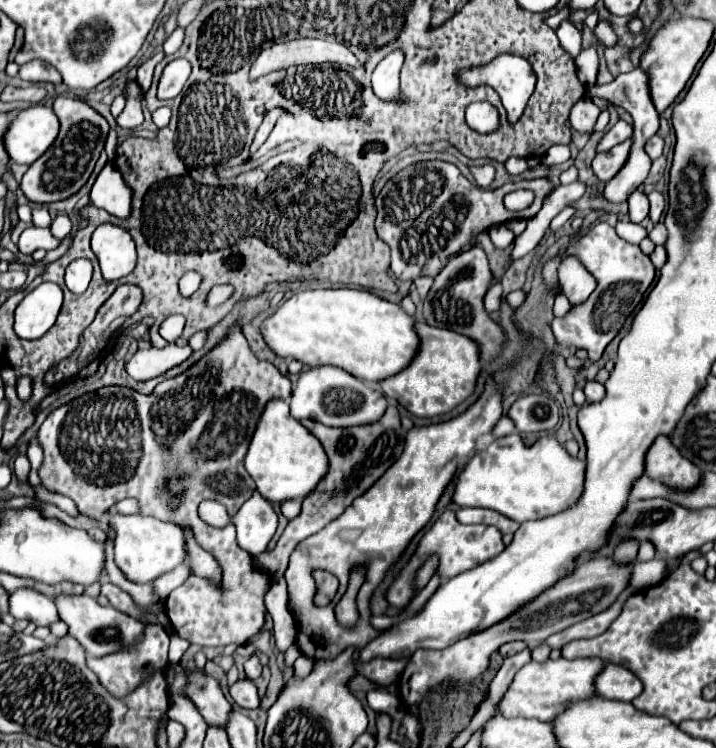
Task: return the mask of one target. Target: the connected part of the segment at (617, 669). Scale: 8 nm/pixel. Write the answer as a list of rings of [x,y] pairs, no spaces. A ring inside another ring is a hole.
[[[606,664],[602,674],[596,678],[596,692],[610,700],[632,702],[642,694],[642,684],[628,668]]]

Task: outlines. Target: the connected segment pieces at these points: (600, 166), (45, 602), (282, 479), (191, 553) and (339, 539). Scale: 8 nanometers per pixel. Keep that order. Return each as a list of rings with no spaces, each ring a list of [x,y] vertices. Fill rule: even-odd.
[[[626,140],[618,146],[614,146],[612,150],[594,156],[592,170],[598,176],[598,180],[608,182],[614,178],[614,174],[618,174],[618,168],[622,168],[622,164],[626,164],[626,156],[630,154],[630,144],[632,144],[632,140]]]
[[[28,588],[10,594],[10,614],[14,618],[26,618],[36,626],[50,626],[60,620],[56,604],[48,596]]]
[[[270,400],[252,436],[244,466],[252,476],[256,490],[266,500],[282,504],[286,500],[304,500],[308,492],[314,492],[316,484],[320,484],[322,476],[328,472],[328,456],[320,440],[290,416],[286,400]]]
[[[184,530],[184,534],[186,534],[186,548],[188,548],[188,564],[190,564],[192,574],[206,578],[214,584],[222,584],[222,580],[220,580],[222,570],[218,562],[214,560],[214,556],[210,556],[206,550],[202,550],[194,542],[194,536],[190,530]]]
[[[488,380],[484,394],[478,398],[476,404],[472,404],[464,414],[456,416],[454,420],[424,426],[424,428],[412,428],[406,434],[406,446],[400,458],[388,468],[388,472],[374,482],[374,488],[370,492],[364,492],[338,520],[332,520],[322,532],[316,532],[314,536],[302,540],[294,554],[290,556],[290,564],[286,568],[286,582],[288,582],[288,602],[296,618],[296,644],[300,652],[312,660],[328,660],[344,652],[346,648],[354,648],[352,662],[356,666],[356,672],[366,676],[370,682],[376,682],[380,686],[388,686],[398,682],[402,676],[406,664],[410,658],[372,658],[370,662],[362,662],[358,658],[358,652],[372,642],[376,636],[382,634],[382,630],[376,630],[370,624],[370,596],[374,590],[382,584],[388,570],[396,564],[396,560],[402,556],[402,552],[408,548],[412,538],[430,522],[434,516],[436,504],[440,496],[444,494],[446,486],[458,472],[458,468],[466,462],[466,458],[472,456],[476,450],[476,442],[480,436],[490,434],[494,426],[498,424],[502,416],[502,394],[500,388]],[[362,566],[366,570],[366,580],[358,590],[358,610],[360,620],[352,630],[342,628],[334,618],[334,606],[342,598],[342,594],[348,588],[350,572],[354,568]],[[314,570],[326,570],[334,574],[340,580],[340,588],[334,596],[334,600],[328,606],[316,606],[314,604],[314,592],[316,584],[312,578]]]

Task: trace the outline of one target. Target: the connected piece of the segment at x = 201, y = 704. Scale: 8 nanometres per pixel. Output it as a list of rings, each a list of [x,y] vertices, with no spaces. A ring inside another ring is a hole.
[[[188,674],[186,696],[196,704],[208,726],[218,724],[218,728],[226,728],[232,706],[214,678],[202,674]]]

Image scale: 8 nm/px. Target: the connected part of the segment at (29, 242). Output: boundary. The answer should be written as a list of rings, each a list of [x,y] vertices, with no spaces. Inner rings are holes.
[[[26,228],[22,234],[20,234],[20,240],[18,240],[18,250],[22,254],[32,254],[34,250],[38,248],[44,248],[44,250],[52,250],[60,244],[60,240],[56,240],[52,236],[52,232],[48,228]]]

